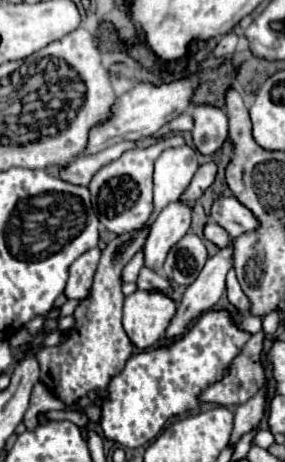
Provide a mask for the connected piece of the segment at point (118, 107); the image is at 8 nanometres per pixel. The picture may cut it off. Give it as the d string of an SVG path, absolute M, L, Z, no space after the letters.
M192 74L188 78L160 84L160 86L136 84L132 90L128 90L114 102L106 120L102 120L90 128L88 146L86 146L84 154L96 154L122 140L140 140L140 138L152 136L160 126L164 126L166 122L170 122L172 118L176 118L178 114L182 114L190 108L190 96L192 96L198 80L200 80L200 74Z

